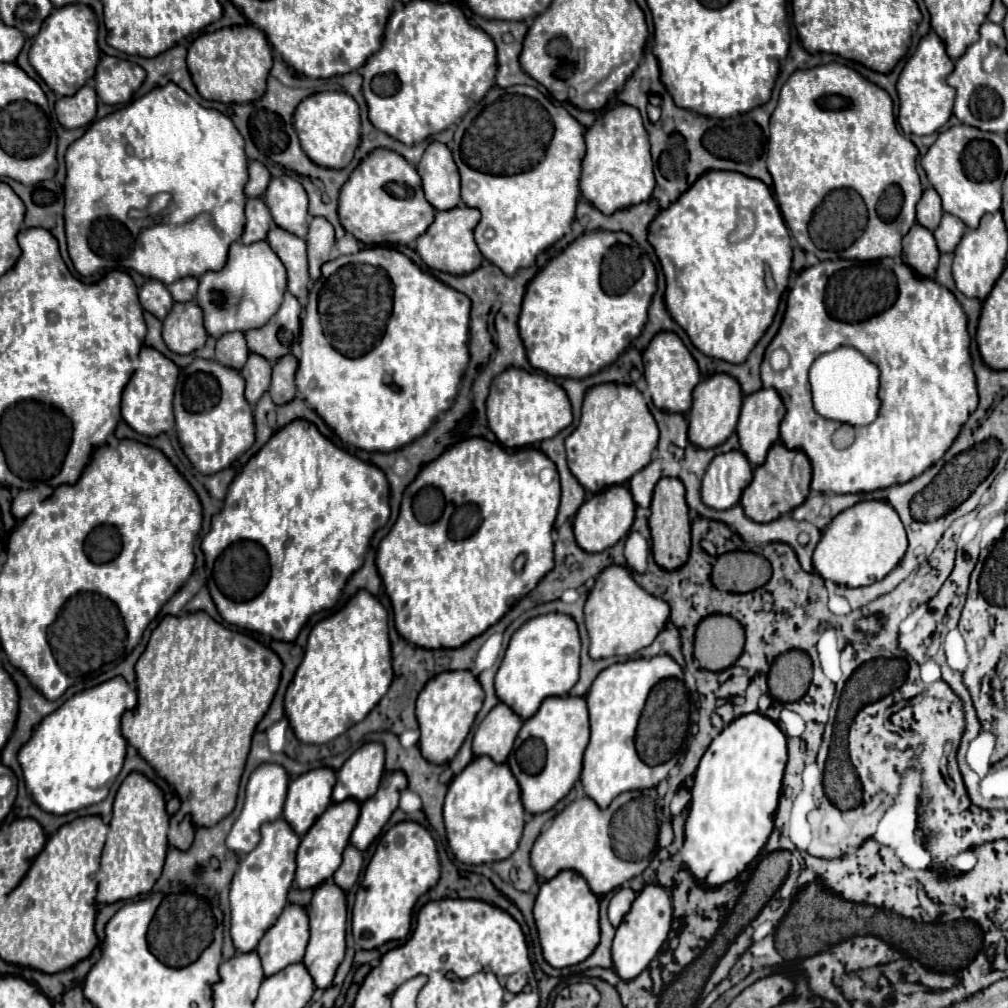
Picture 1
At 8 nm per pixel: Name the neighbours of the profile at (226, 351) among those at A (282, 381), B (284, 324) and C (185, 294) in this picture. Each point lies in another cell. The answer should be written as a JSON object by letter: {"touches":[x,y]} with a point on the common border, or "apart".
{"A":"apart","B":{"touches":[245,341]},"C":"apart"}

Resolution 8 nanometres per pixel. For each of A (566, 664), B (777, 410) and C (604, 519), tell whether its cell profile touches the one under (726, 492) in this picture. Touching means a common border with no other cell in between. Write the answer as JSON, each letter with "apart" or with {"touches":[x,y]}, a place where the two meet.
{"A":"apart","B":{"touches":[747,457]},"C":"apart"}

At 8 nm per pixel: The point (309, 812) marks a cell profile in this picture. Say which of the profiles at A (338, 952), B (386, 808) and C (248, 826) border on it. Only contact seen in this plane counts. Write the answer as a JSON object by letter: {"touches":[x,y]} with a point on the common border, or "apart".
{"A":"apart","B":"apart","C":{"touches":[285,797]}}

